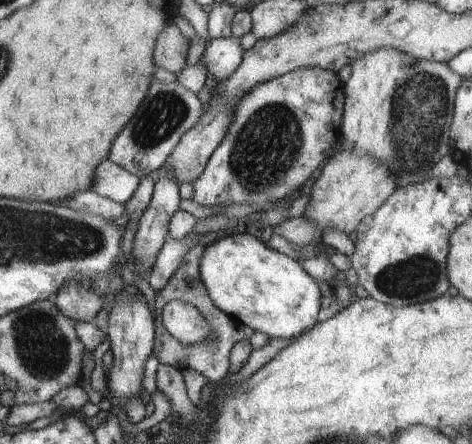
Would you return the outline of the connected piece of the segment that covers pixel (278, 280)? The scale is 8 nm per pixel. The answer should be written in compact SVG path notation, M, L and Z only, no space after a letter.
M245 231L223 237L204 248L200 260L200 280L208 291L210 300L222 311L250 326L255 332L264 332L269 338L297 338L318 322L322 310L322 290L301 263L274 249L268 248L252 233Z

